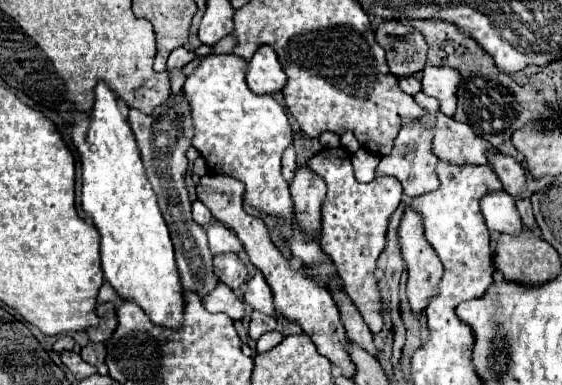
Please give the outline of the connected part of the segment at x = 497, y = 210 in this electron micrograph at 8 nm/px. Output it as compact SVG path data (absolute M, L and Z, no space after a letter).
M495 192L481 200L481 210L491 234L517 236L523 230L515 200L507 192Z

